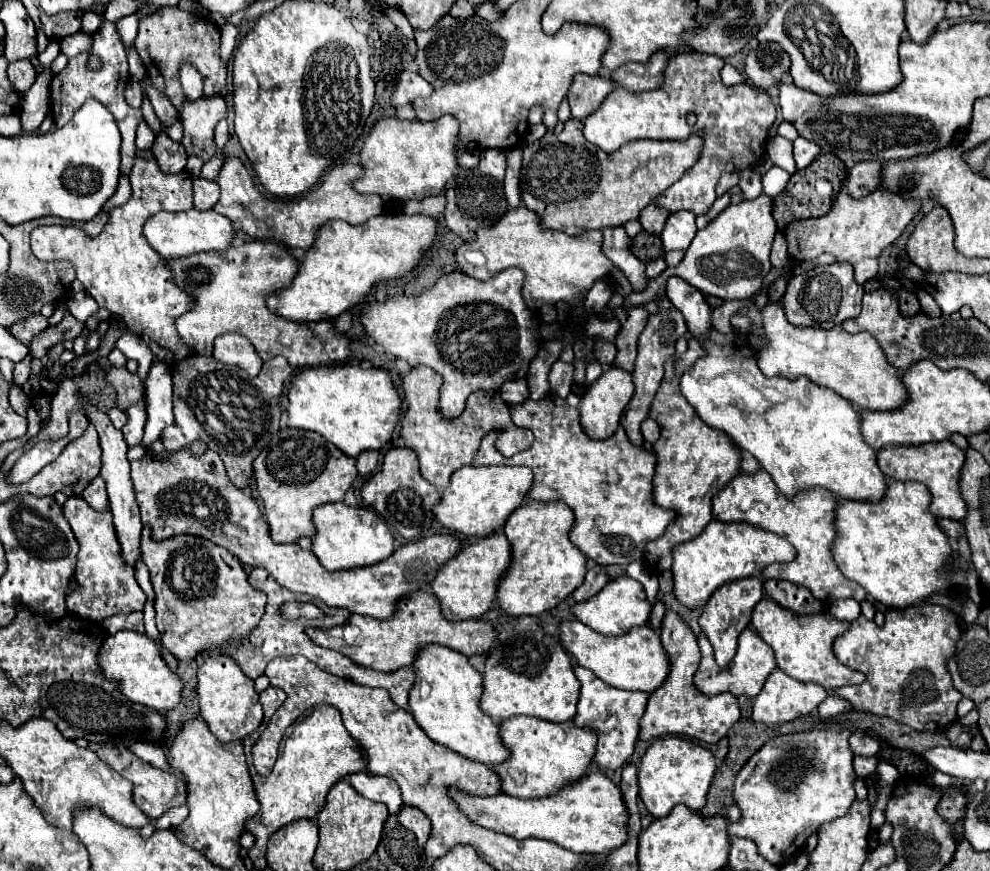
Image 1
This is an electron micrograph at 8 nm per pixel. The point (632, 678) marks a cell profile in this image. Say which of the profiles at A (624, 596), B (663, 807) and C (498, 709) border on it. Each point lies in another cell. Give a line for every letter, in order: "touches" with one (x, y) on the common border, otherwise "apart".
A: touches (608, 634)
B: apart
C: touches (564, 647)

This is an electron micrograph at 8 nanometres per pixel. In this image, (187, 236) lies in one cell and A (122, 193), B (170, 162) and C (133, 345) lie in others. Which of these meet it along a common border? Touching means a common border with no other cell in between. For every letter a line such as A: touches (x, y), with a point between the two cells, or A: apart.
A: apart
B: apart
C: apart

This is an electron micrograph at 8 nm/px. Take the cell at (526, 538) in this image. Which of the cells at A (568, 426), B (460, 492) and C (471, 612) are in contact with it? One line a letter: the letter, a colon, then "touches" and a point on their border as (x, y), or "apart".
A: touches (571, 525)
B: touches (512, 512)
C: touches (506, 568)

